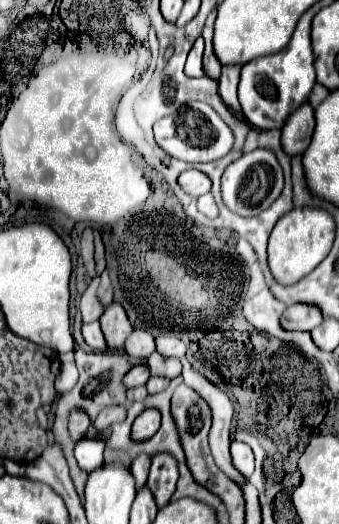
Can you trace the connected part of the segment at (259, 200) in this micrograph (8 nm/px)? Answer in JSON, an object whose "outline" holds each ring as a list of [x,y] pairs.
{"outline":[[[256,148],[252,152],[242,154],[236,162],[232,162],[226,168],[222,176],[222,198],[232,212],[240,216],[256,216],[280,196],[282,186],[284,186],[284,174],[276,154],[272,154],[272,150]]]}

